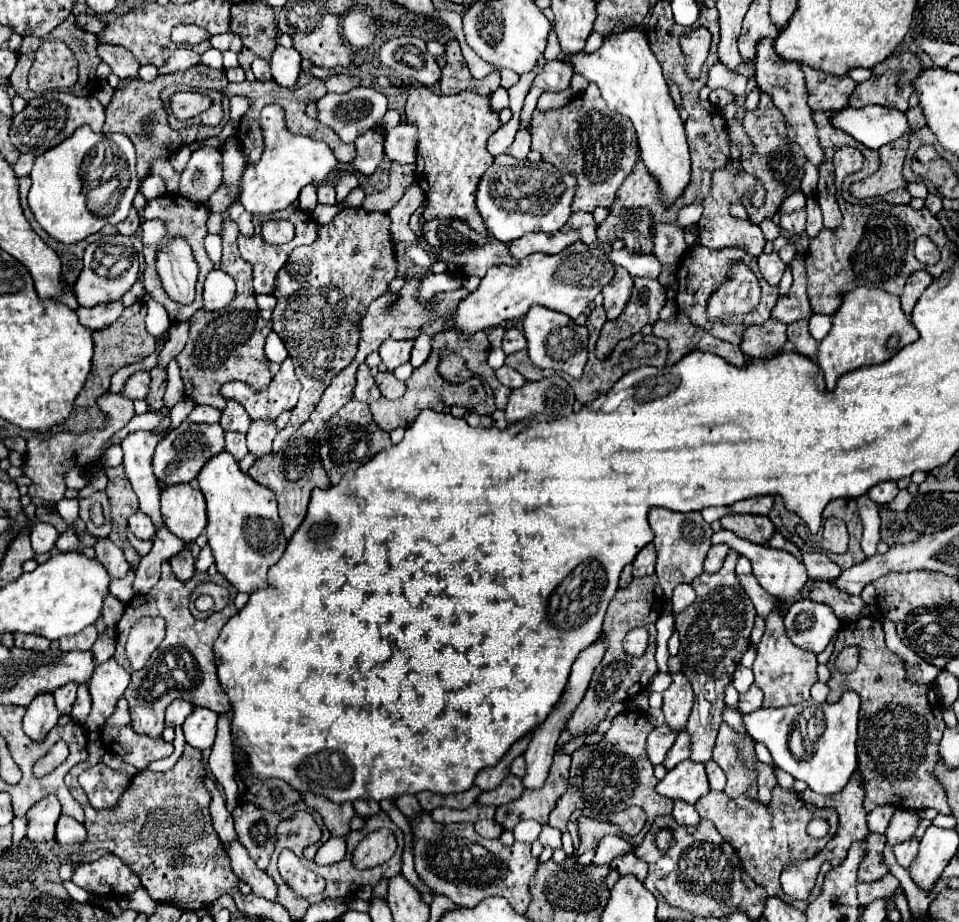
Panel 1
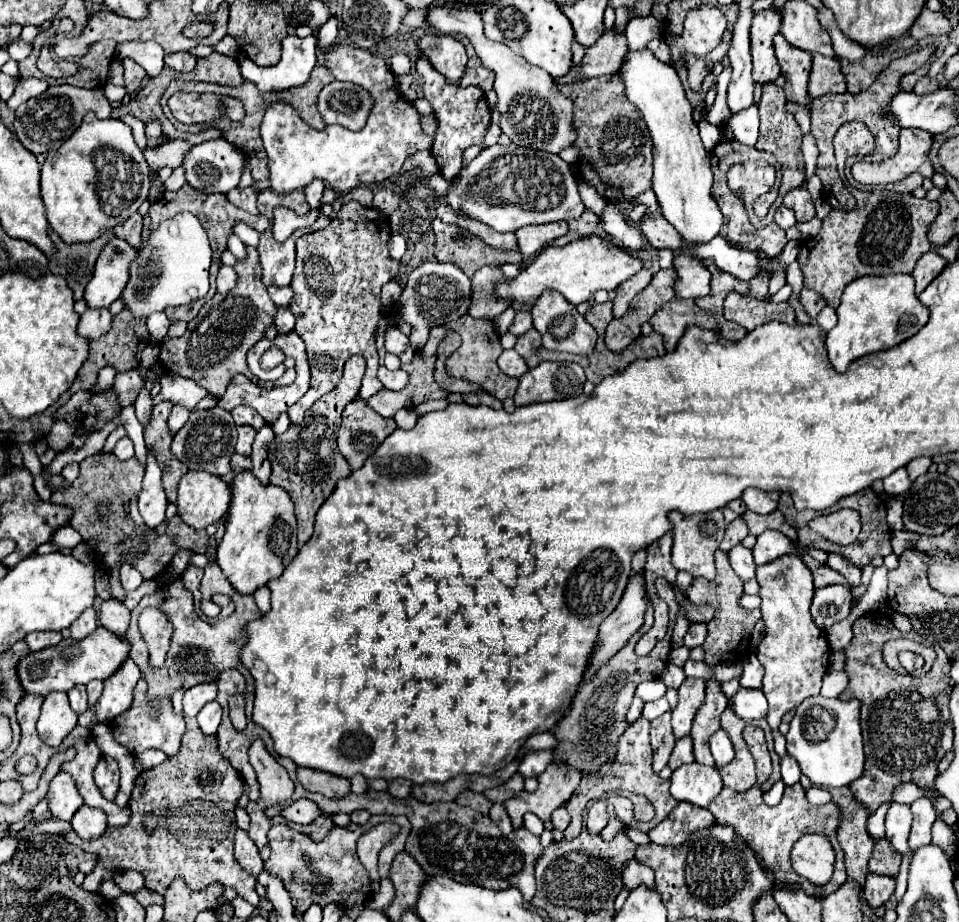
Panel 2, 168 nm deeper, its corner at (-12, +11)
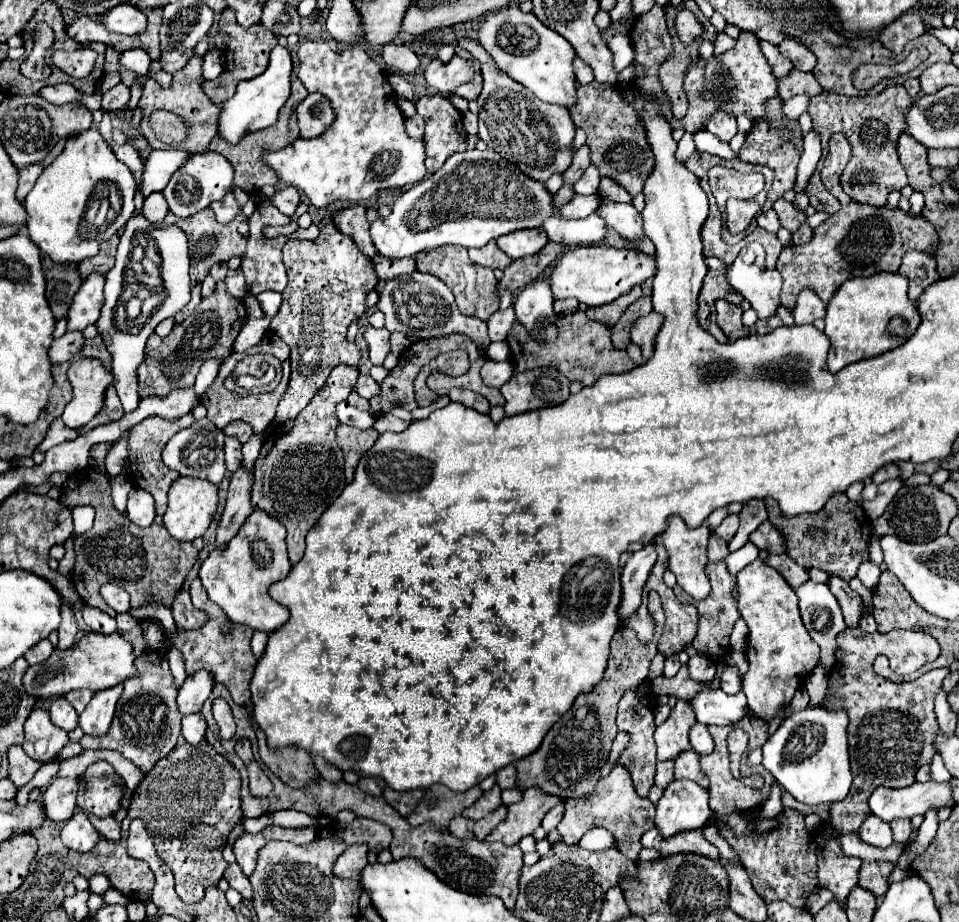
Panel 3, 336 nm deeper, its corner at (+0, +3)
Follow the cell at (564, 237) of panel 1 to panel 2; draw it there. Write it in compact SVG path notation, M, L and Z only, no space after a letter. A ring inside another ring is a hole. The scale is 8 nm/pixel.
M550 222L544 226L524 226L516 230L518 238L518 250L522 256L532 256L536 250L540 250L546 242L552 242L568 232L566 222Z

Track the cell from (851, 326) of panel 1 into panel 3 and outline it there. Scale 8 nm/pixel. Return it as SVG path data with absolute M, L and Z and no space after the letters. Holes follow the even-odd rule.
M900 274L870 276L870 278L848 278L840 290L832 296L826 310L826 328L824 334L830 338L828 352L828 370L836 374L844 366L874 358L888 350L902 346L918 328L920 314L916 304L912 304L906 296L908 280Z

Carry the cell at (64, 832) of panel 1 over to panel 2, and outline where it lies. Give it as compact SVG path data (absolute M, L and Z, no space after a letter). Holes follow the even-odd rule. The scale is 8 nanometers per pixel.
M82 806L74 818L70 820L74 832L84 838L84 840L92 840L92 838L100 838L104 834L104 830L108 828L106 824L106 814L100 808L90 808L90 806Z

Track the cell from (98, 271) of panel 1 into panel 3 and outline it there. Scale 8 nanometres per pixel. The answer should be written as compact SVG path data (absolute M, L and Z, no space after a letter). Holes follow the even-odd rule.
M92 272L76 292L70 310L68 310L68 330L84 330L88 324L94 324L100 316L104 304L104 274Z

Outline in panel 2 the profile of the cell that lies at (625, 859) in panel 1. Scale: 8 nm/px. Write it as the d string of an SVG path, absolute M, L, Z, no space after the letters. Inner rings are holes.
M634 858L624 864L624 868L622 868L622 880L624 880L624 888L628 892L638 888L640 884L644 884L646 888L654 888L654 872L648 866L636 862Z

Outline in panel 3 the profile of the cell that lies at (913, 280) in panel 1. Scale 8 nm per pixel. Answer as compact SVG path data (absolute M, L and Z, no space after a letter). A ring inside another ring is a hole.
M906 252L898 272L910 280L908 298L912 302L916 302L916 298L924 292L924 288L928 288L932 282L940 278L936 272L934 256L924 252Z

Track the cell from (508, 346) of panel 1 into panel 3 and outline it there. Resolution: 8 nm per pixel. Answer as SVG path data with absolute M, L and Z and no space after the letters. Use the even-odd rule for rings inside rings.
M512 306L506 308L506 310L496 310L488 318L488 336L490 336L490 340L506 340L506 336L510 334L514 322L516 322L516 316L514 316Z

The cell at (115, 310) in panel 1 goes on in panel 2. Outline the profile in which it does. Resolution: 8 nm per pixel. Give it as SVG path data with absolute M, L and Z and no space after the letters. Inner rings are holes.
M88 308L82 316L80 316L80 322L78 322L78 334L86 340L96 340L100 338L104 332L108 332L110 328L110 312L106 308L100 308L100 310L92 310Z

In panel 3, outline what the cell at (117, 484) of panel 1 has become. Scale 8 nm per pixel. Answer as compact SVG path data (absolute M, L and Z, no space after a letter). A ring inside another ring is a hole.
M84 468L72 474L62 484L60 502L66 508L90 504L96 510L94 528L86 534L74 536L76 564L72 570L72 582L86 604L110 614L110 608L100 596L100 586L106 582L120 584L122 588L126 588L130 592L134 608L146 602L162 602L166 606L172 604L176 592L182 588L188 572L198 560L198 550L190 542L178 542L168 534L164 526L156 526L156 532L146 532L134 526L124 514L118 514L112 504L110 478L94 468Z

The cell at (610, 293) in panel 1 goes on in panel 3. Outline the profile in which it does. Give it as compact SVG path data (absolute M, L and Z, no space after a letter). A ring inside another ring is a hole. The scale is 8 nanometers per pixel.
M634 286L630 292L626 292L624 296L616 298L616 300L610 302L610 304L596 306L596 308L588 308L586 314L588 314L592 320L598 320L598 322L602 322L602 324L606 324L606 326L612 328L612 326L618 322L620 314L622 314L634 300L638 300L640 296L642 296L642 288L640 288L640 286Z

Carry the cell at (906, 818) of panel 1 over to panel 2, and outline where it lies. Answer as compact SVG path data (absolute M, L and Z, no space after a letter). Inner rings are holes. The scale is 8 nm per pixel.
M892 802L886 812L886 838L892 846L904 854L908 850L908 832L912 826L912 812L910 806Z

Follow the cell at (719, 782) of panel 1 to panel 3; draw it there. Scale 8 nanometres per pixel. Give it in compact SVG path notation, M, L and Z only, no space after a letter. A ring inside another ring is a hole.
M694 724L692 730L690 730L690 744L692 748L700 754L700 756L708 756L712 750L714 750L714 740L712 736L708 734L706 726L704 724Z

